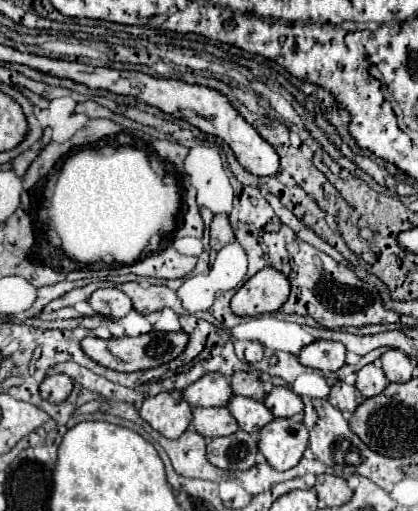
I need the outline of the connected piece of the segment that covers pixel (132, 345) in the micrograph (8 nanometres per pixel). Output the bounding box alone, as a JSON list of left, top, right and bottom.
[82,332,188,372]

